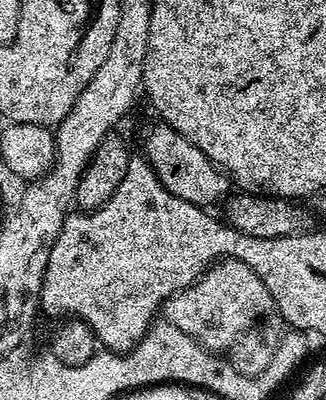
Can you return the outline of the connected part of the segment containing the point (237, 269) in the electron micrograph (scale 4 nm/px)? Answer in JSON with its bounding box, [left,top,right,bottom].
[161,258,281,376]

